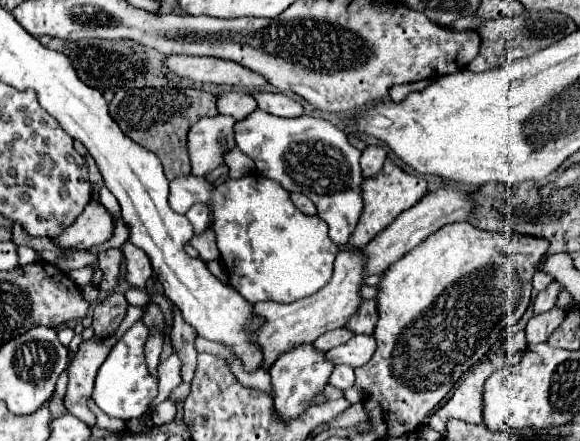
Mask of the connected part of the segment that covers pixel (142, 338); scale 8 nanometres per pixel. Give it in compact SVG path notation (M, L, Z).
M138 321L110 349L106 361L98 369L92 399L110 417L116 417L116 419L122 419L122 421L142 417L144 413L148 413L148 407L152 405L152 401L158 395L158 379L148 371L146 361L144 361L144 343L146 343L146 339L148 339L148 331L142 325L142 321Z

